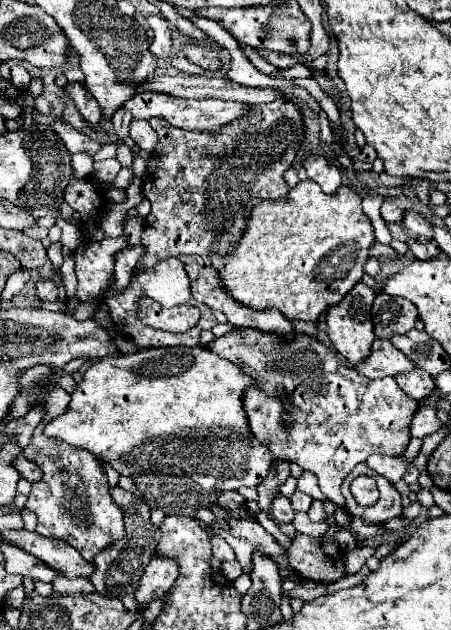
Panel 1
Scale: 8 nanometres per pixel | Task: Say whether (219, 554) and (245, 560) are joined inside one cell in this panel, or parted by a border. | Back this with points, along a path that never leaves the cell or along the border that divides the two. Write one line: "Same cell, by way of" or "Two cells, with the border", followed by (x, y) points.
Two cells, with the border (215, 536), (220, 536), (221, 538), (224, 538), (228, 542), (228, 544), (230, 544), (230, 546), (234, 549), (237, 559)

